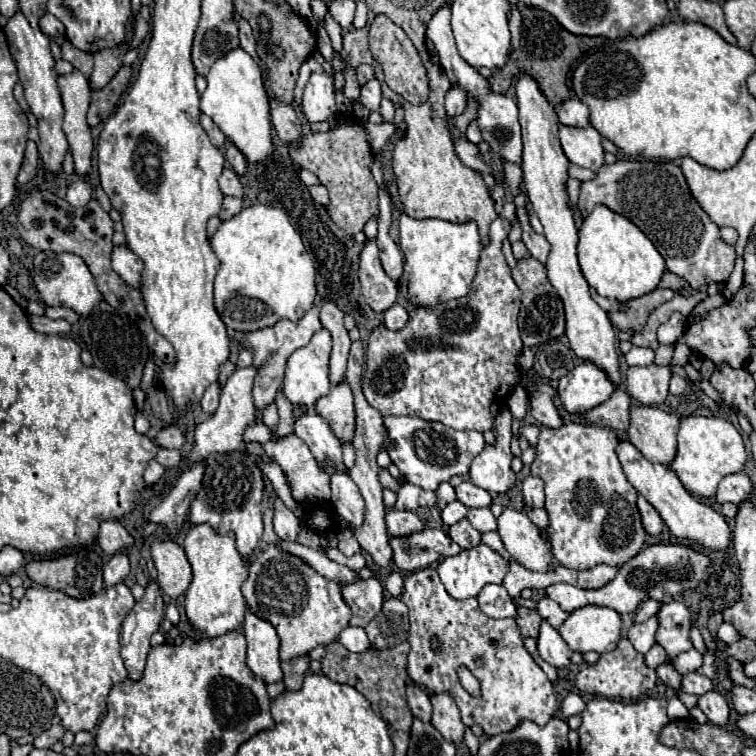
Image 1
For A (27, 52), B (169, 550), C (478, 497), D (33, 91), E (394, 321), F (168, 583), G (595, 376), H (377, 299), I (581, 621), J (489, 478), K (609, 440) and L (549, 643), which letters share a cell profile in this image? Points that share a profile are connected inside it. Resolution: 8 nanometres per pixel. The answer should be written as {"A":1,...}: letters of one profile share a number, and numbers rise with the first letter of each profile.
{"A":1,"B":2,"C":3,"D":1,"E":4,"F":2,"G":5,"H":6,"I":7,"J":8,"K":9,"L":10}

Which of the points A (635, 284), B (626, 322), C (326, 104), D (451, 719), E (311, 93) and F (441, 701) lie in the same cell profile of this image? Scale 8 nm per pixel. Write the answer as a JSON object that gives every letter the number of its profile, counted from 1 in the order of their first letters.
{"A":1,"B":2,"C":3,"D":4,"E":3,"F":4}

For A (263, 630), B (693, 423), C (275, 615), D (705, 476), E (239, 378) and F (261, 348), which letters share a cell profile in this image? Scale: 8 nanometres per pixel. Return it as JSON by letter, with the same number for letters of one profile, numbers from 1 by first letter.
{"A":1,"B":2,"C":3,"D":2,"E":4,"F":5}

